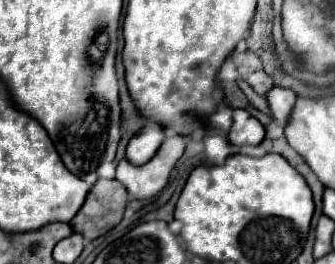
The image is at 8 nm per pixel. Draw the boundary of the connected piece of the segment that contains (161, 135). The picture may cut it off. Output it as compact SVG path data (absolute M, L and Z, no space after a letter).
M148 124L140 130L140 134L134 134L126 148L126 158L132 164L146 164L154 152L160 148L162 140L166 138L166 128L160 124Z

